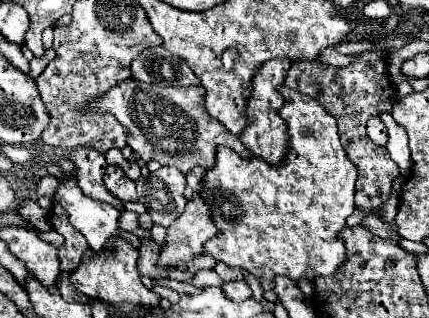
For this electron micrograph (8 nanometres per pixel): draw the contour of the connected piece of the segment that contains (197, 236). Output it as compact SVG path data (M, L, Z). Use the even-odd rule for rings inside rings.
M195 192L187 202L183 214L167 228L167 238L159 252L161 266L187 268L187 262L203 252L203 244L217 234L213 222L209 222L209 206Z

